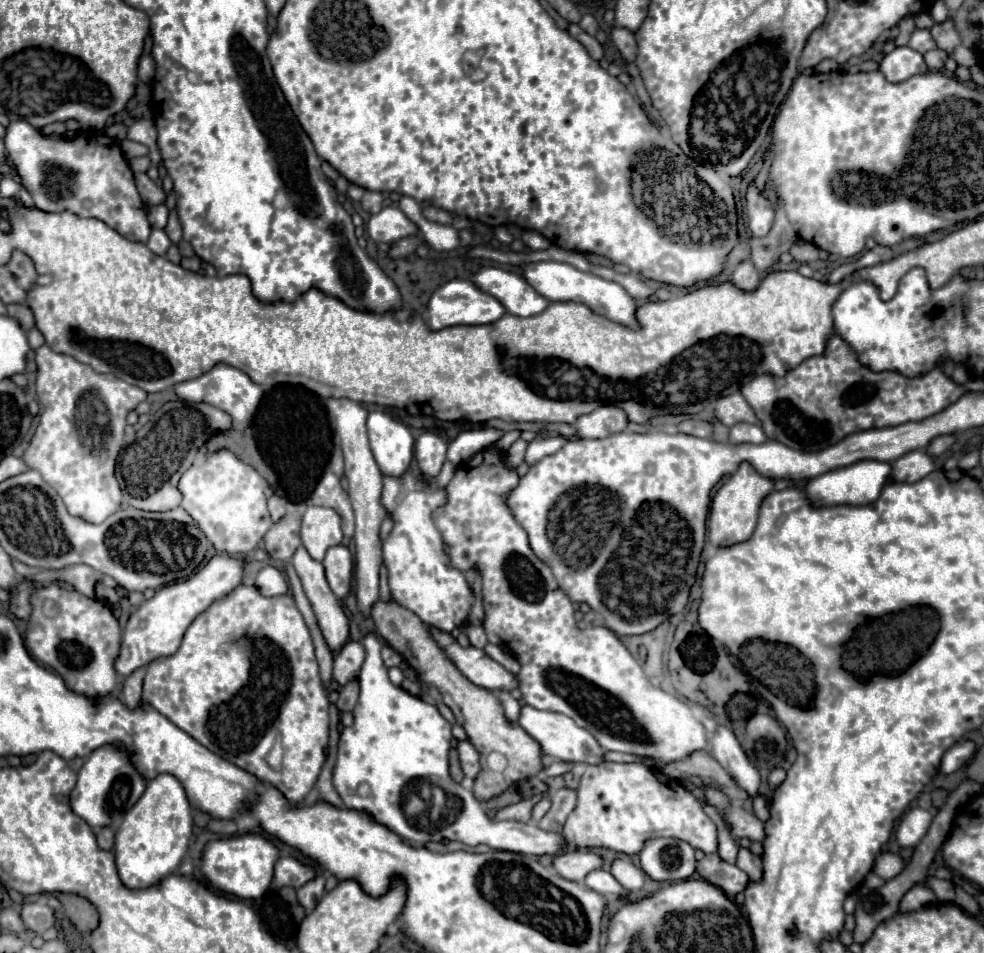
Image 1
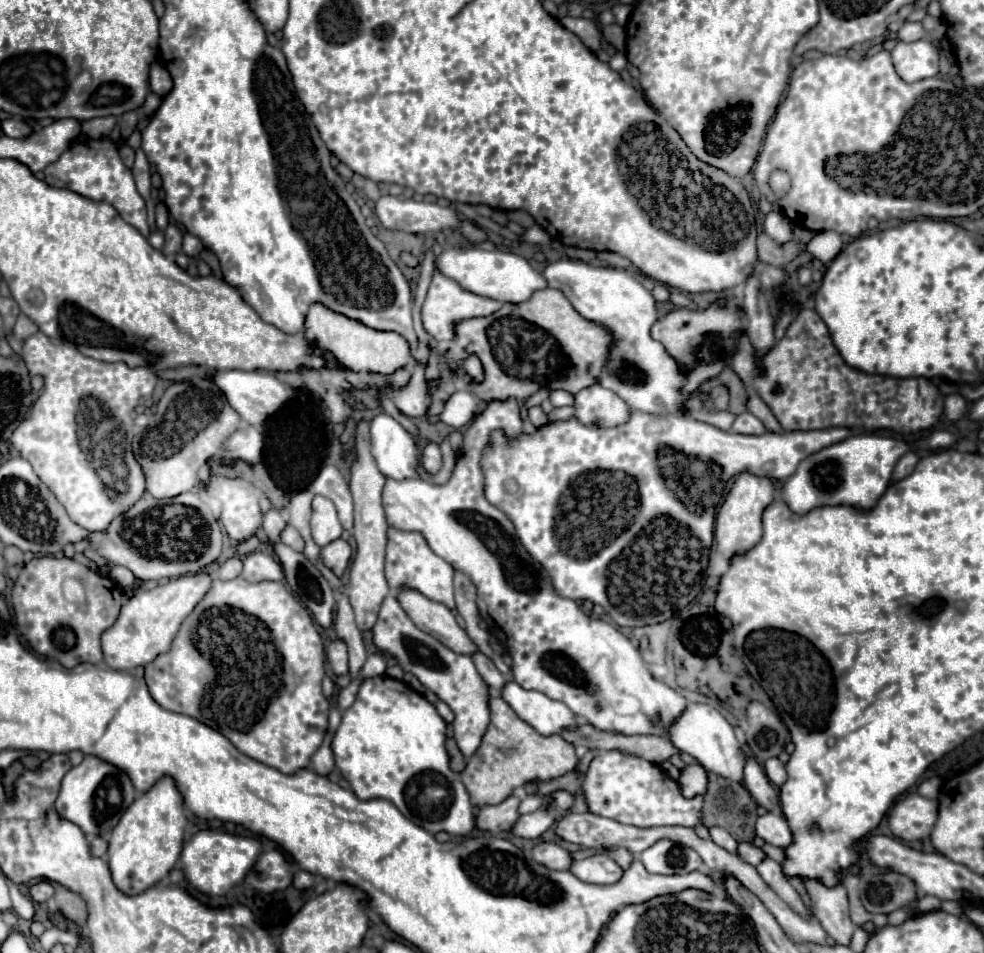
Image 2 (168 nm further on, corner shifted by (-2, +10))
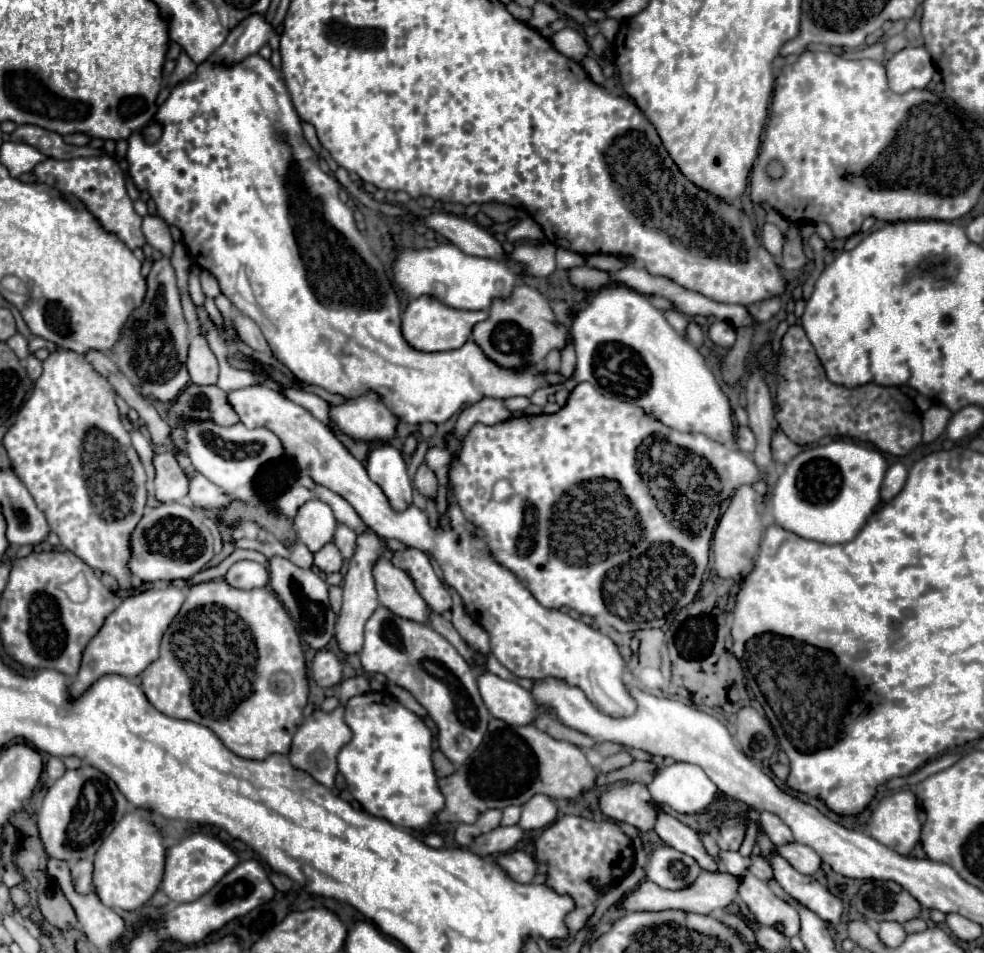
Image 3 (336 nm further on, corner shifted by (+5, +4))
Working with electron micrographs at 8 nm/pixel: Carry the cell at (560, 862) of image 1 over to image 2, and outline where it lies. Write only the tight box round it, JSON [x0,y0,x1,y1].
[532,842,572,870]

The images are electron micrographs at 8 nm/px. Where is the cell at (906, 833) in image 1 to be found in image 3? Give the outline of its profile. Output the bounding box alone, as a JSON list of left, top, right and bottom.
[867,792,921,856]

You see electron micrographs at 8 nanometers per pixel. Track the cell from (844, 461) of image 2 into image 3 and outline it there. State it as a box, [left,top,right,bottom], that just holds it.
[771,440,887,544]

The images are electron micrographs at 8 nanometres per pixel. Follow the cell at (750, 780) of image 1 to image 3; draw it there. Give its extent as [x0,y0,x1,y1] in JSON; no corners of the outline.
[761,812,793,846]

